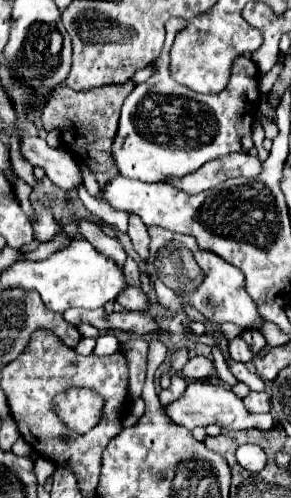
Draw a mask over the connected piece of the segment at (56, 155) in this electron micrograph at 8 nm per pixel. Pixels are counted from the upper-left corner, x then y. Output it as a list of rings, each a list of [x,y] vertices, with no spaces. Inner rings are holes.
[[[21,138],[21,152],[33,164],[41,166],[47,178],[61,190],[77,190],[83,186],[77,160],[63,148],[51,148],[43,138]]]

